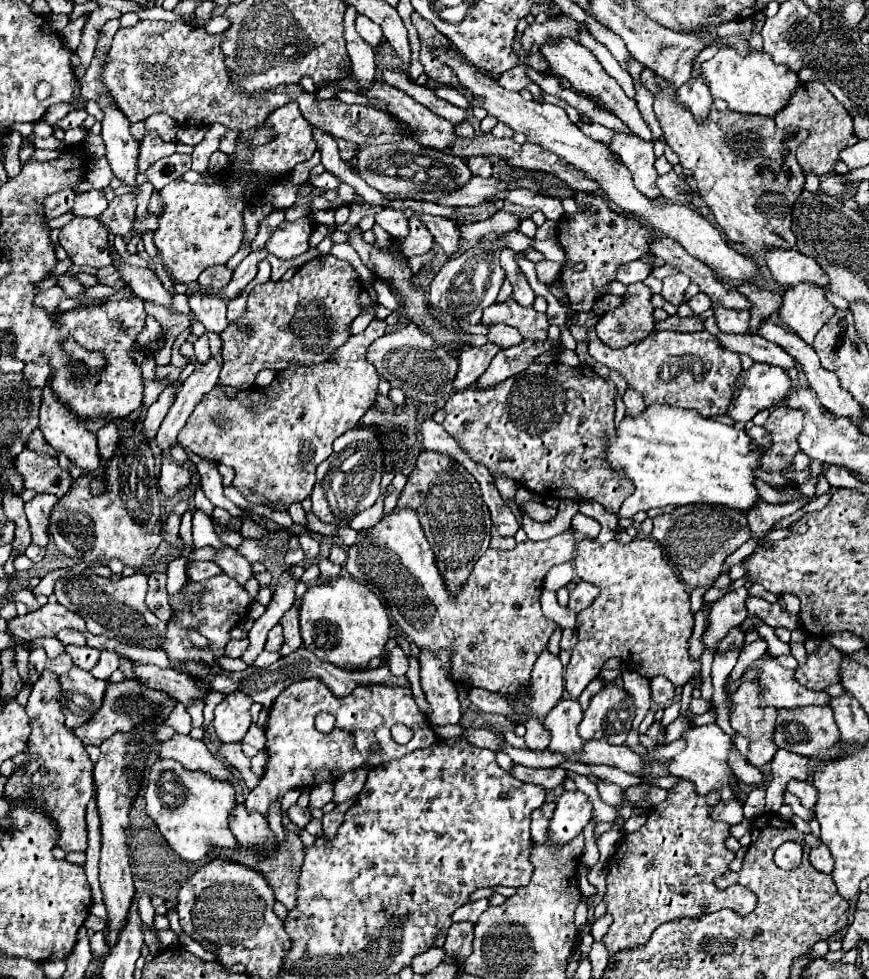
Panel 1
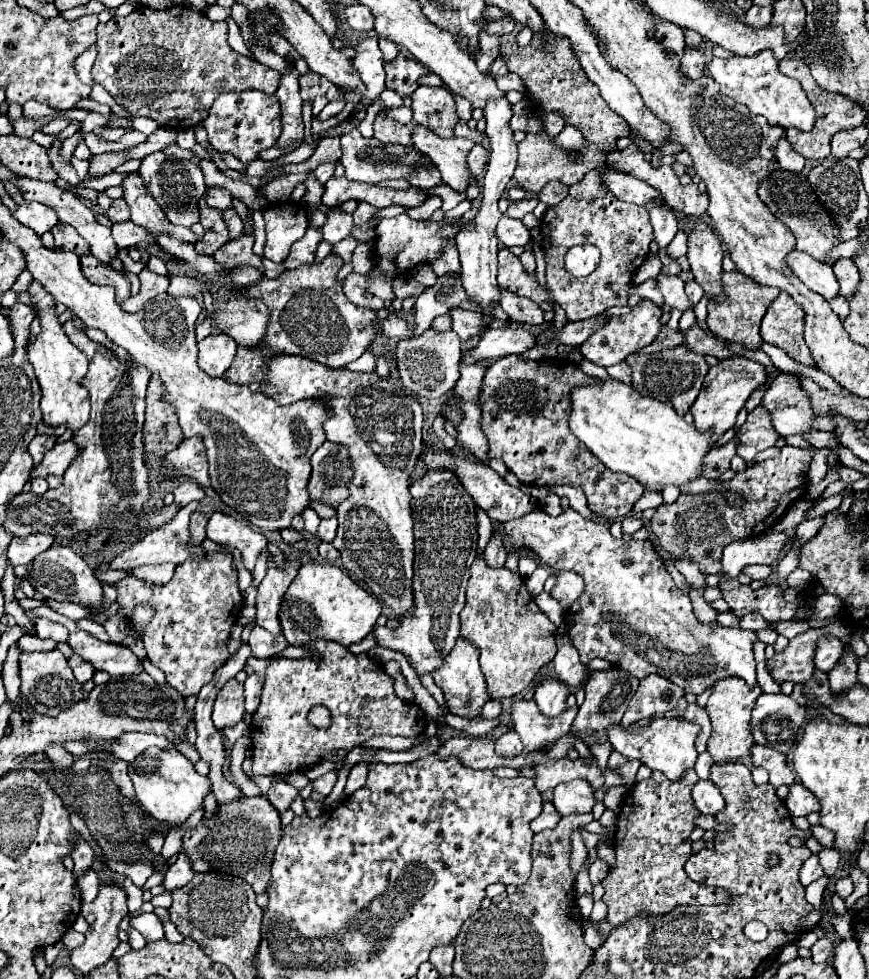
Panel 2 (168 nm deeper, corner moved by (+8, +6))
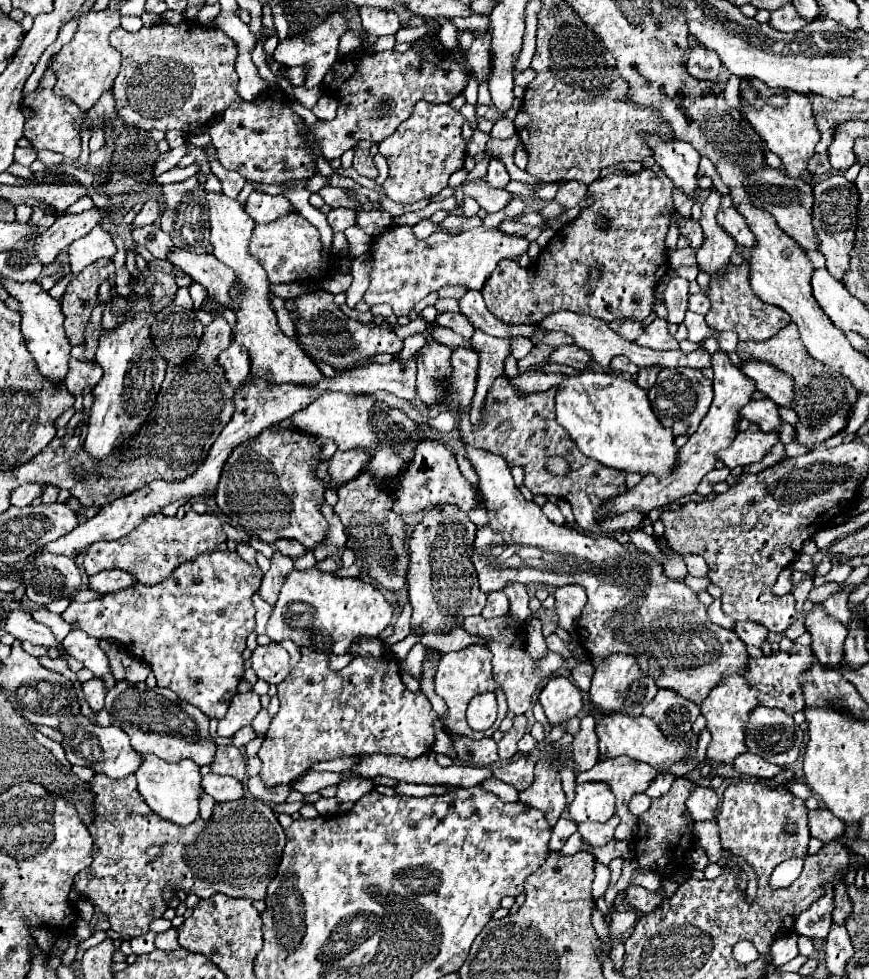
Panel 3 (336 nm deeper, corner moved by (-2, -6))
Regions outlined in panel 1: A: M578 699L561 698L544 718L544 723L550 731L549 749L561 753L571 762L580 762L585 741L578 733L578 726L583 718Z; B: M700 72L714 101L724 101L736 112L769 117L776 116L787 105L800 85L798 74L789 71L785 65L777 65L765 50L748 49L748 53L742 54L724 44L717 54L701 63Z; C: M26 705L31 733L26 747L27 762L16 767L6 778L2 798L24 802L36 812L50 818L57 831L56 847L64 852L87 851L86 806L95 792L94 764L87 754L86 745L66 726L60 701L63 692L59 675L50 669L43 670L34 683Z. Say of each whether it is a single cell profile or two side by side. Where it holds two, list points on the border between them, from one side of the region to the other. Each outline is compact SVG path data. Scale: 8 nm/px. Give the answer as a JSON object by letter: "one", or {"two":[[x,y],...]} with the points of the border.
{"A":"one","B":"one","C":"one"}

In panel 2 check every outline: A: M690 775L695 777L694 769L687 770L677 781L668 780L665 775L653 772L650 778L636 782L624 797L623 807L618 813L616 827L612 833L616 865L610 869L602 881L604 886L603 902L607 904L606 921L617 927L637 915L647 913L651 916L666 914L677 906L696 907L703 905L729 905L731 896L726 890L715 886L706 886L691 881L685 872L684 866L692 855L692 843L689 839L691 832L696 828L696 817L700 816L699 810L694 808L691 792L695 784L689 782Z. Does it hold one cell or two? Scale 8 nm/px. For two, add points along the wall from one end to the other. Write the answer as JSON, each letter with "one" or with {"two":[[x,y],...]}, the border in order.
{"A":"one"}

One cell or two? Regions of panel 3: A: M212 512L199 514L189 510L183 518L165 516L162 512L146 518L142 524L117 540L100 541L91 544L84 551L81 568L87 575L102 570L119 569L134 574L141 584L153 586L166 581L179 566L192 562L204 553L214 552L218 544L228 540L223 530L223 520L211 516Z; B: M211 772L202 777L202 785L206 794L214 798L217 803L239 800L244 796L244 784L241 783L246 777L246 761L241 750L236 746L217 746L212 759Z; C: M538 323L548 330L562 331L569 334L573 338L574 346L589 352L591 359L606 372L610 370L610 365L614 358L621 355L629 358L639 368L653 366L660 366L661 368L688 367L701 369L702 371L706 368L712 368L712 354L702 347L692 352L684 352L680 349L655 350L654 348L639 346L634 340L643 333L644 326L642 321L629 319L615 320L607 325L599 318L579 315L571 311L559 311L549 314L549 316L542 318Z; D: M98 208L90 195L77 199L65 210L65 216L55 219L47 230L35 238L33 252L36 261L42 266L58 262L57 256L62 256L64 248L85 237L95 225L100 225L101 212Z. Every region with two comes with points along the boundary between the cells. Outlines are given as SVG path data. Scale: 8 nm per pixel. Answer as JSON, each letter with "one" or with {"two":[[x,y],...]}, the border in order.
{"A":"one","B":{"two":[[211,772],[225,774],[240,781]]},"C":{"two":[[608,326],[619,336],[633,341]]},"D":{"two":[[96,206],[80,212],[65,215]]}}

